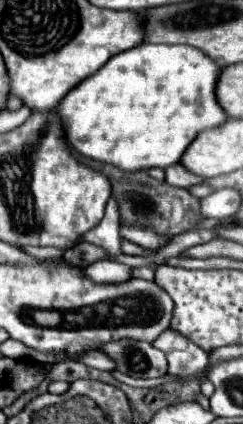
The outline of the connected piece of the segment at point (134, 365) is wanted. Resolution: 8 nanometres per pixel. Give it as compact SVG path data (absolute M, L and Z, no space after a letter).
M133 338L111 340L101 350L115 362L115 370L133 378L157 378L167 374L167 358L151 342Z

